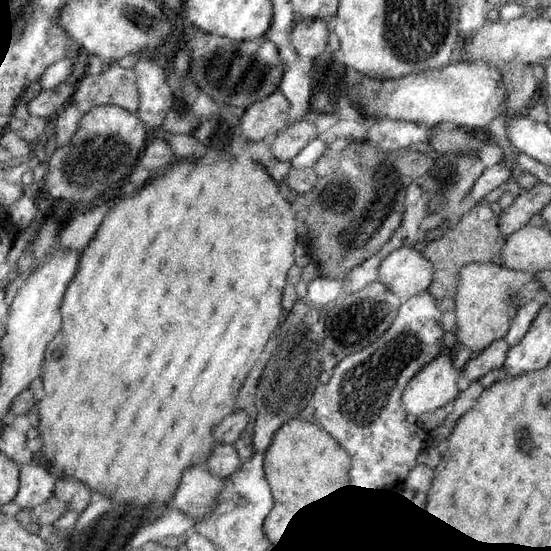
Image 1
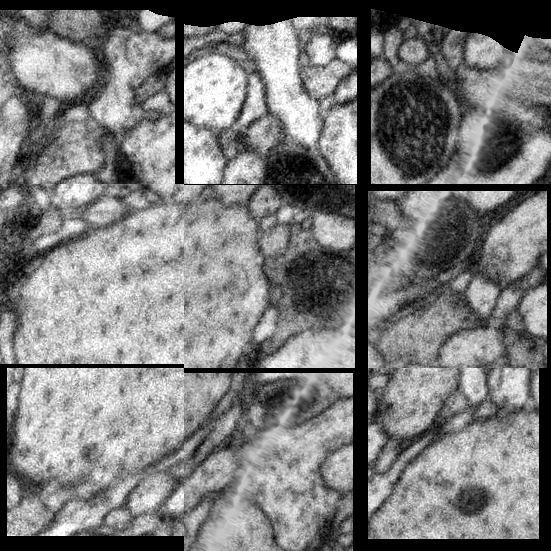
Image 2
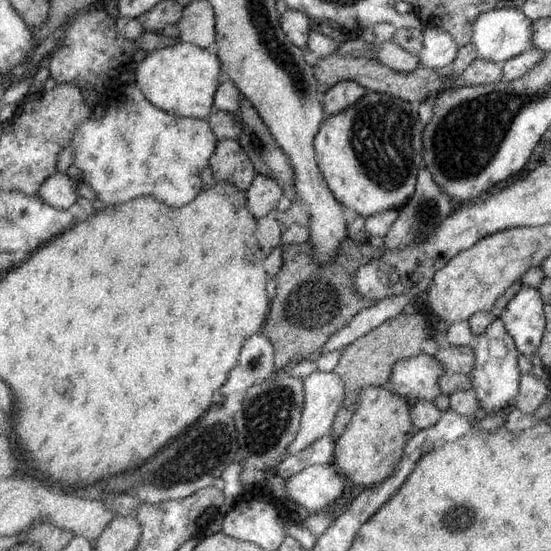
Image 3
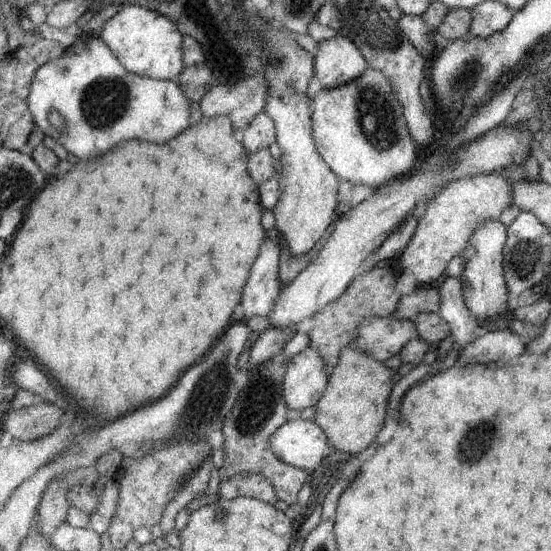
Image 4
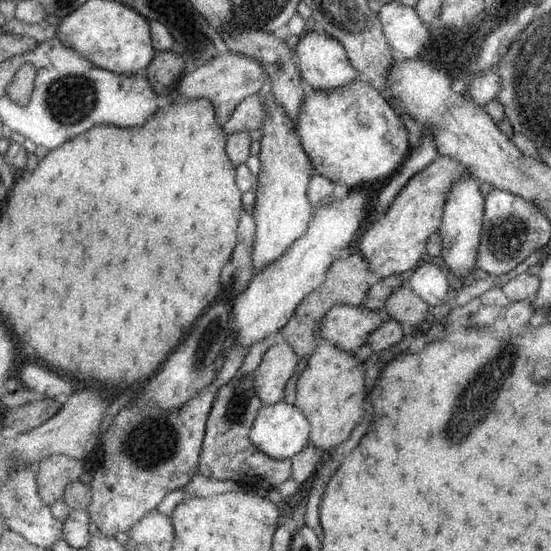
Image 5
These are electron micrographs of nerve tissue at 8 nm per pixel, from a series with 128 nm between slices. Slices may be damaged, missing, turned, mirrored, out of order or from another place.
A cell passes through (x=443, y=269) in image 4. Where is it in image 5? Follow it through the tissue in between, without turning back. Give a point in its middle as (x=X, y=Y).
(x=393, y=245)

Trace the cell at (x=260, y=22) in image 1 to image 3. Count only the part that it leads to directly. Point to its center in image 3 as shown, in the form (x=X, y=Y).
(x=183, y=79)

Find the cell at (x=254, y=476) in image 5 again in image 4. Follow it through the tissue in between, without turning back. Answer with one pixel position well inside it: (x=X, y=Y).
(x=261, y=410)

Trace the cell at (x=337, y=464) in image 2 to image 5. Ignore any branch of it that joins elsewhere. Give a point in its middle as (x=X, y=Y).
(x=282, y=430)

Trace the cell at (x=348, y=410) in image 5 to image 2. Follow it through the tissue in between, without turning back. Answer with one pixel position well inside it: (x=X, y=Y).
(x=411, y=406)

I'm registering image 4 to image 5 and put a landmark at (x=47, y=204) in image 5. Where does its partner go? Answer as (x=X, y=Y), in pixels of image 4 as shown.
(x=63, y=208)

